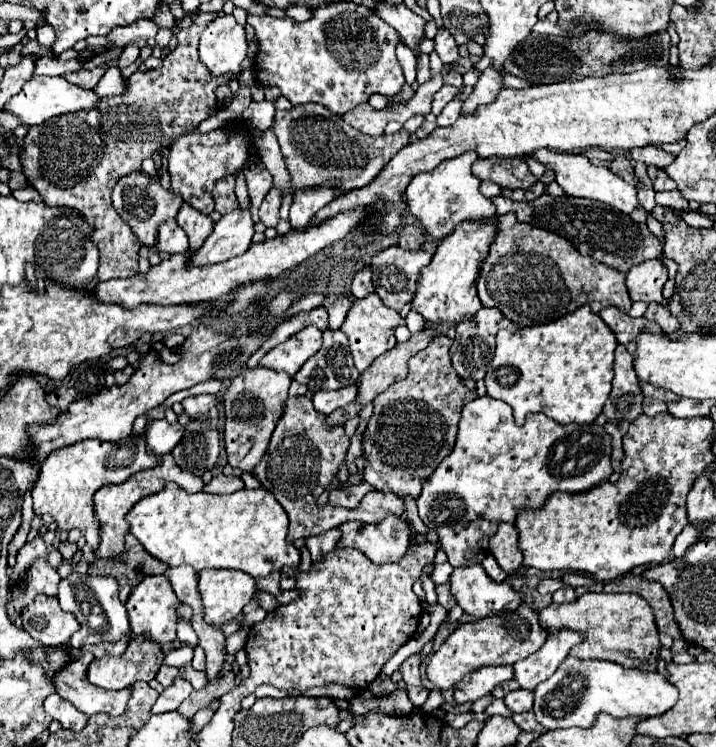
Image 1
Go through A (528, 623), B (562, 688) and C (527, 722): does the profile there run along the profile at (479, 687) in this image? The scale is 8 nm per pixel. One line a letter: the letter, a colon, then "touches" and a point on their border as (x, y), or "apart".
A: touches (481, 667)
B: apart
C: apart

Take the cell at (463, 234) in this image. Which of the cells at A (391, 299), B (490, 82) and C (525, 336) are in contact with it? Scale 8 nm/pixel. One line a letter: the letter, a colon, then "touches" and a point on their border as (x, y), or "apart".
A: touches (418, 278)
B: apart
C: apart

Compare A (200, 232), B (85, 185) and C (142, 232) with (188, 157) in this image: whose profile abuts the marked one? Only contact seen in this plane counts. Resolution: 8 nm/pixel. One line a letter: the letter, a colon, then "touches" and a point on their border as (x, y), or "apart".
A: touches (196, 209)
B: touches (178, 138)
C: touches (178, 195)

